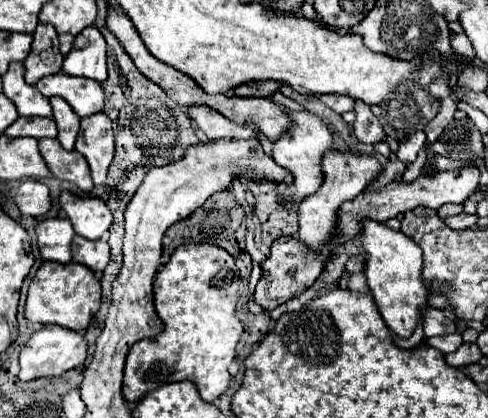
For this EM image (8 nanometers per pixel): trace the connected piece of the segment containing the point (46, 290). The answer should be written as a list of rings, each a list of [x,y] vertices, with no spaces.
[[[44,262],[34,274],[28,298],[26,298],[26,320],[34,324],[56,324],[68,330],[86,330],[94,314],[100,310],[100,282],[94,272],[82,264],[68,262]]]

